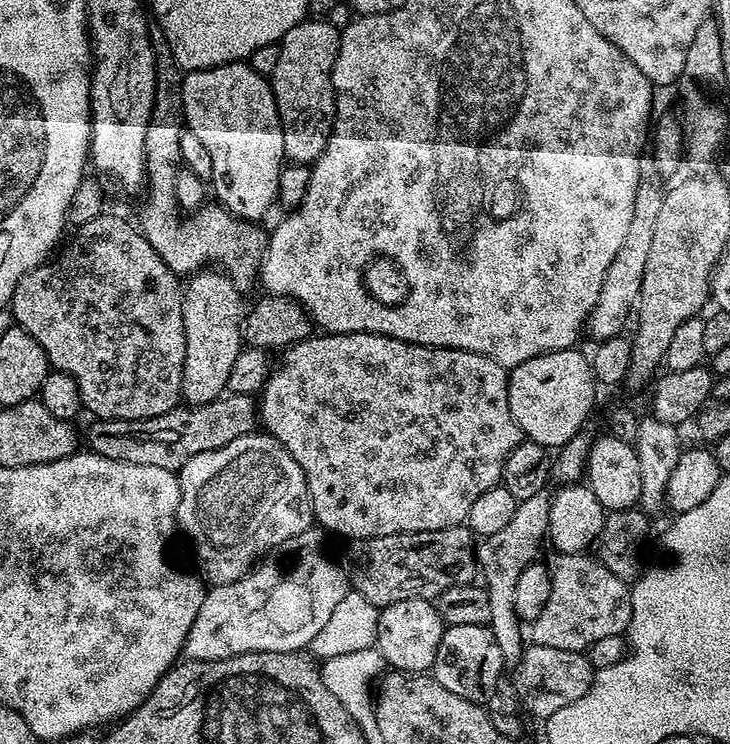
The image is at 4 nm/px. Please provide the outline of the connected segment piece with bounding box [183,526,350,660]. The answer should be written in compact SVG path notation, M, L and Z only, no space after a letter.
M319 527L308 528L263 557L242 578L229 584L211 585L204 593L198 618L194 618L194 626L184 643L183 655L190 660L221 660L247 652L299 652L307 649L337 609L338 602L350 591L348 577L341 565L336 565L324 553L324 539L325 533Z

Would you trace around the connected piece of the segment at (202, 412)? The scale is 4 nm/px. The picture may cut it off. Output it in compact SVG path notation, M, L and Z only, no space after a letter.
M225 394L219 396L217 400L212 400L208 404L197 404L195 406L177 406L172 412L167 412L161 416L154 418L146 418L145 420L98 420L93 419L92 425L88 428L88 444L87 451L97 452L102 458L114 458L118 462L134 462L138 466L162 466L166 470L176 472L186 462L190 462L190 458L194 458L194 454L202 454L206 450L218 450L222 446L226 446L226 442L234 442L234 438L239 436L251 436L258 428L258 404L252 396L243 396L242 394Z

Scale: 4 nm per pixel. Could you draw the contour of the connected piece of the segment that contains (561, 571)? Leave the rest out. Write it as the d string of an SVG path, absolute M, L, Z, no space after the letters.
M556 552L553 557L547 561L552 579L550 599L542 614L531 621L531 643L554 646L554 650L584 652L594 642L610 638L610 634L624 636L632 617L632 593L626 581L610 574L592 554Z

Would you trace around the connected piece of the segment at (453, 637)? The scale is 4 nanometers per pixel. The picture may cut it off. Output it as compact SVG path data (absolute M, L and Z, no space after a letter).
M447 625L442 634L442 642L438 642L438 654L430 669L432 679L446 686L450 694L458 694L458 698L466 698L470 702L483 705L496 692L500 684L500 675L506 671L504 655L498 650L498 642L494 642L494 634L488 626L454 626Z

